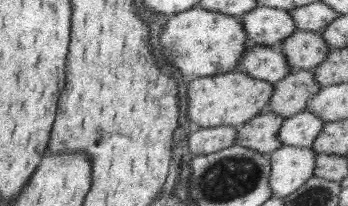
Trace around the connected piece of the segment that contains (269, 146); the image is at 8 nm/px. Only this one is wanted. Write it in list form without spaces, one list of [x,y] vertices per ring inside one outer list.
[[[265,110],[236,127],[237,133],[233,144],[269,154],[282,146],[277,134],[284,119],[279,114]]]

